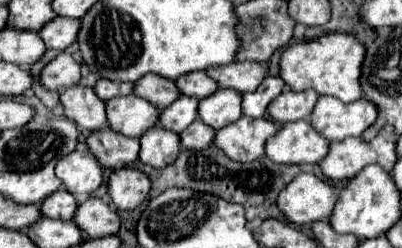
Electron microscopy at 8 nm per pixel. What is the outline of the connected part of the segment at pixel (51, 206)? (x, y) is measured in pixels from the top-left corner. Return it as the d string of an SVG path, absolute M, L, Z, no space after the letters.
M66 189L56 191L56 195L50 195L48 199L44 199L44 205L42 205L42 213L52 219L72 219L76 209L78 209L78 203L74 195L68 193Z

